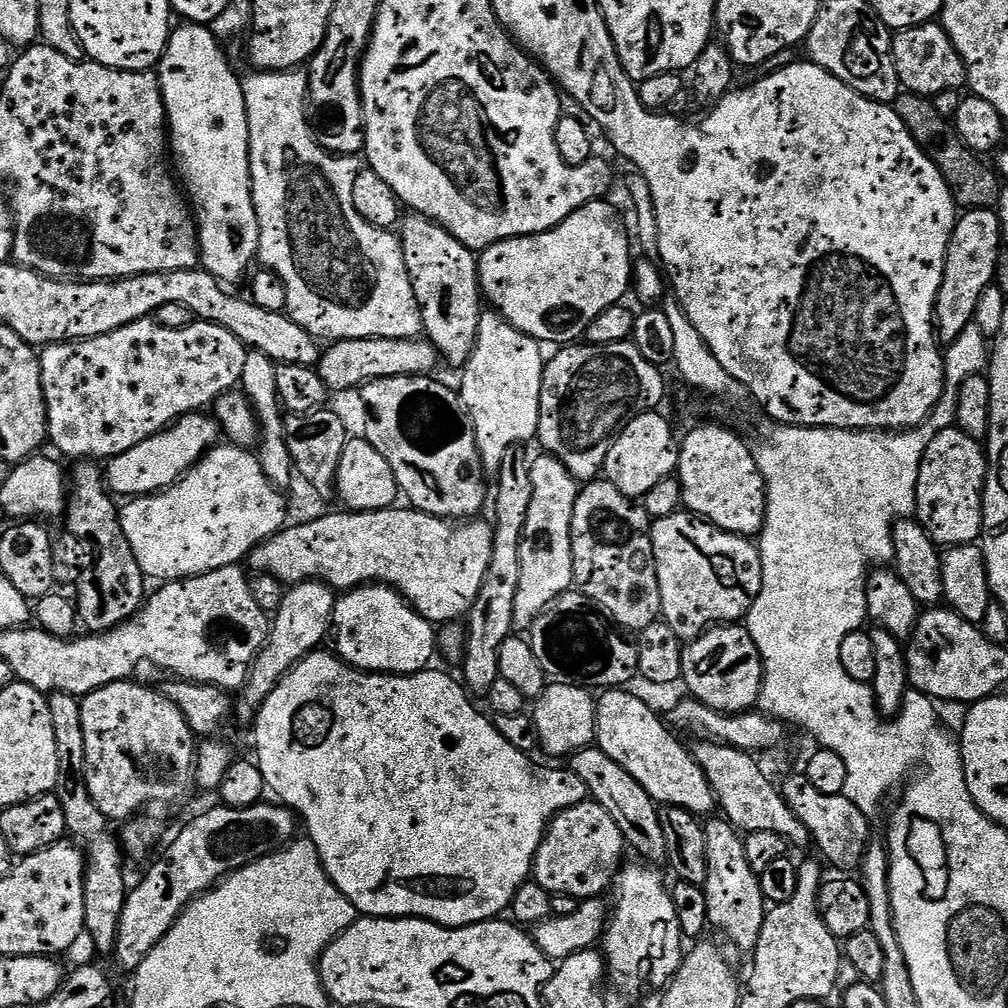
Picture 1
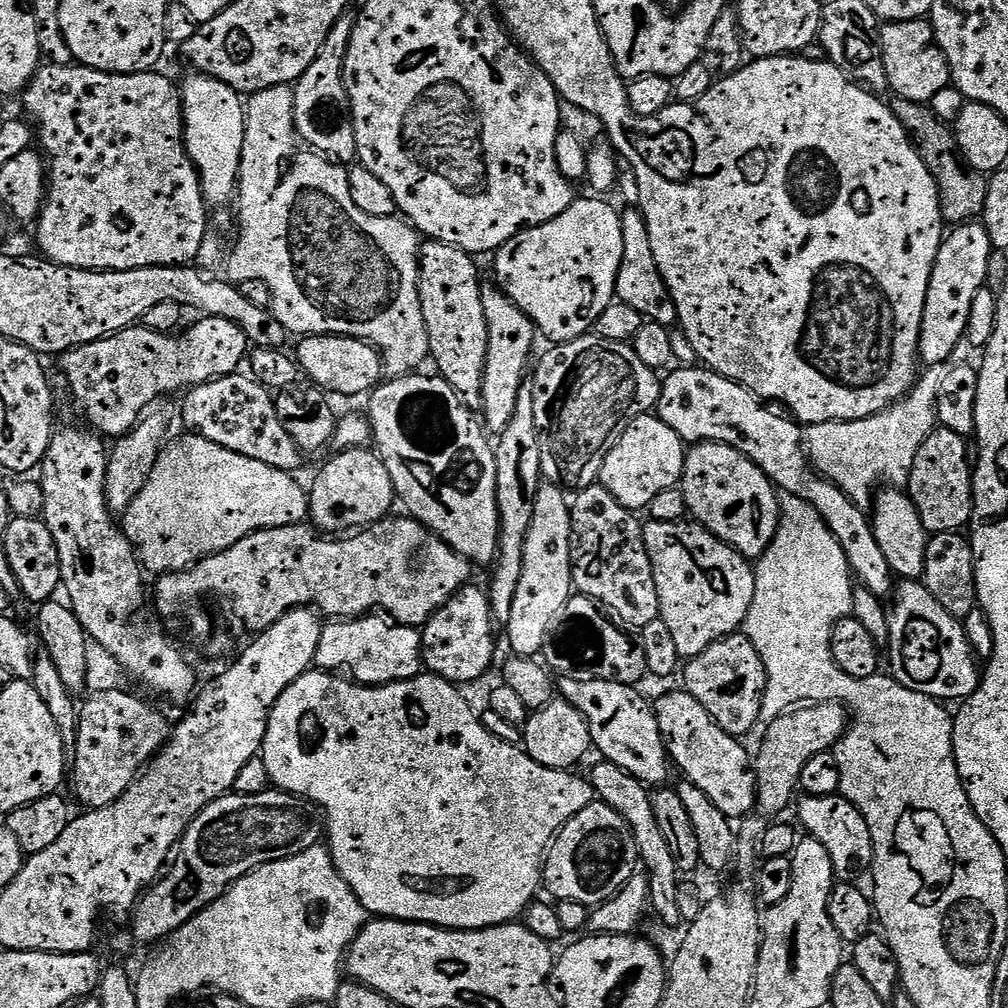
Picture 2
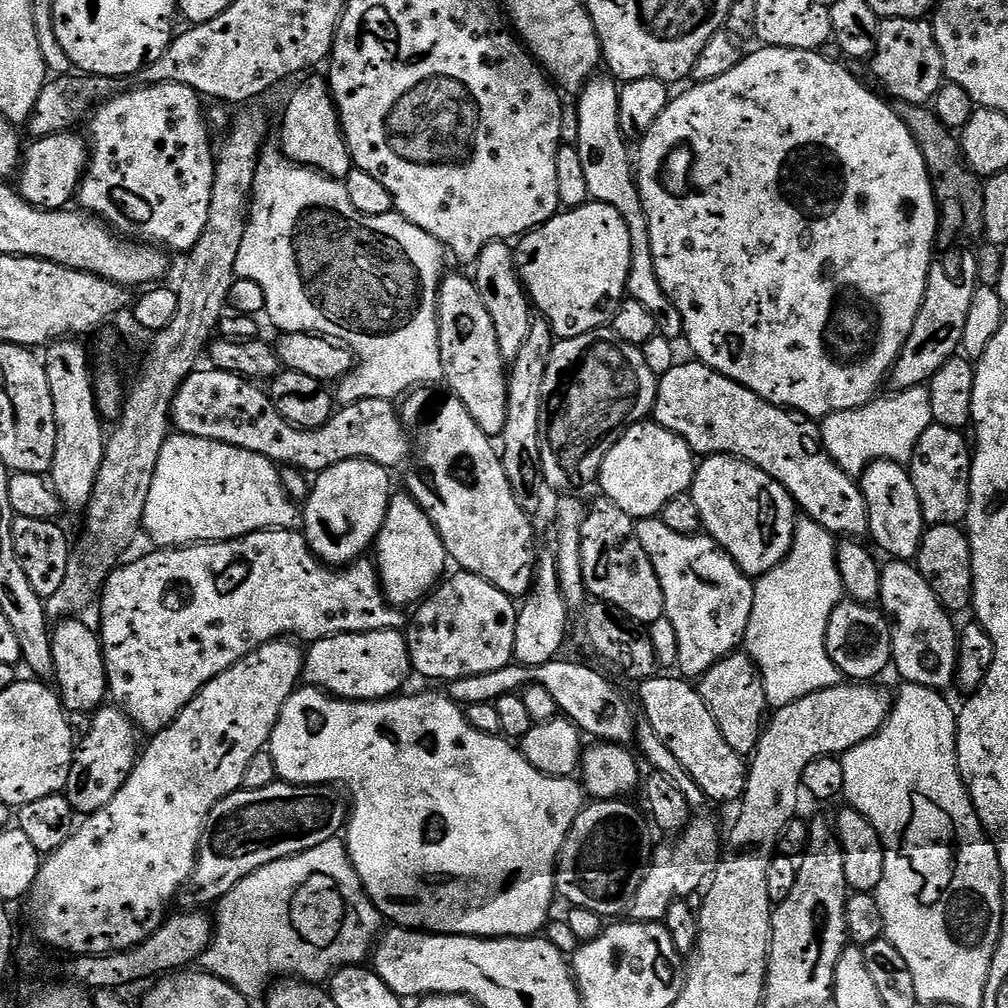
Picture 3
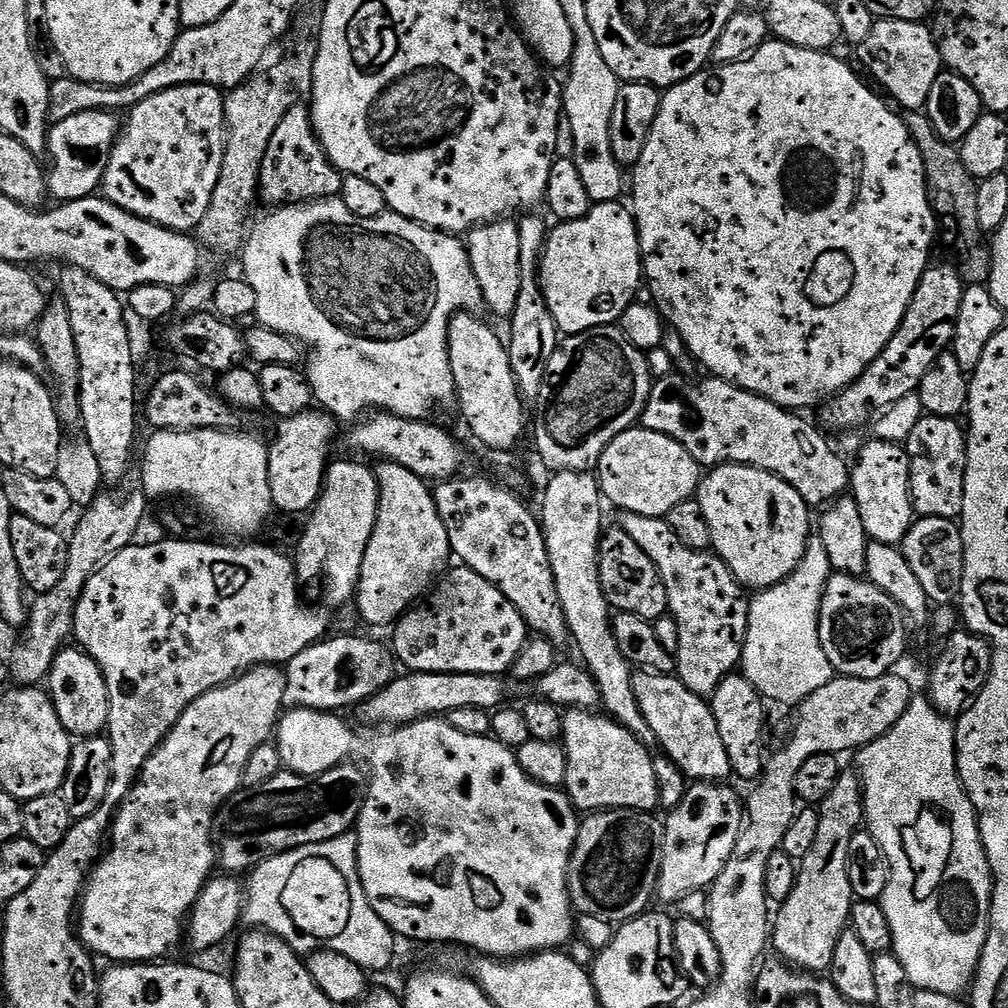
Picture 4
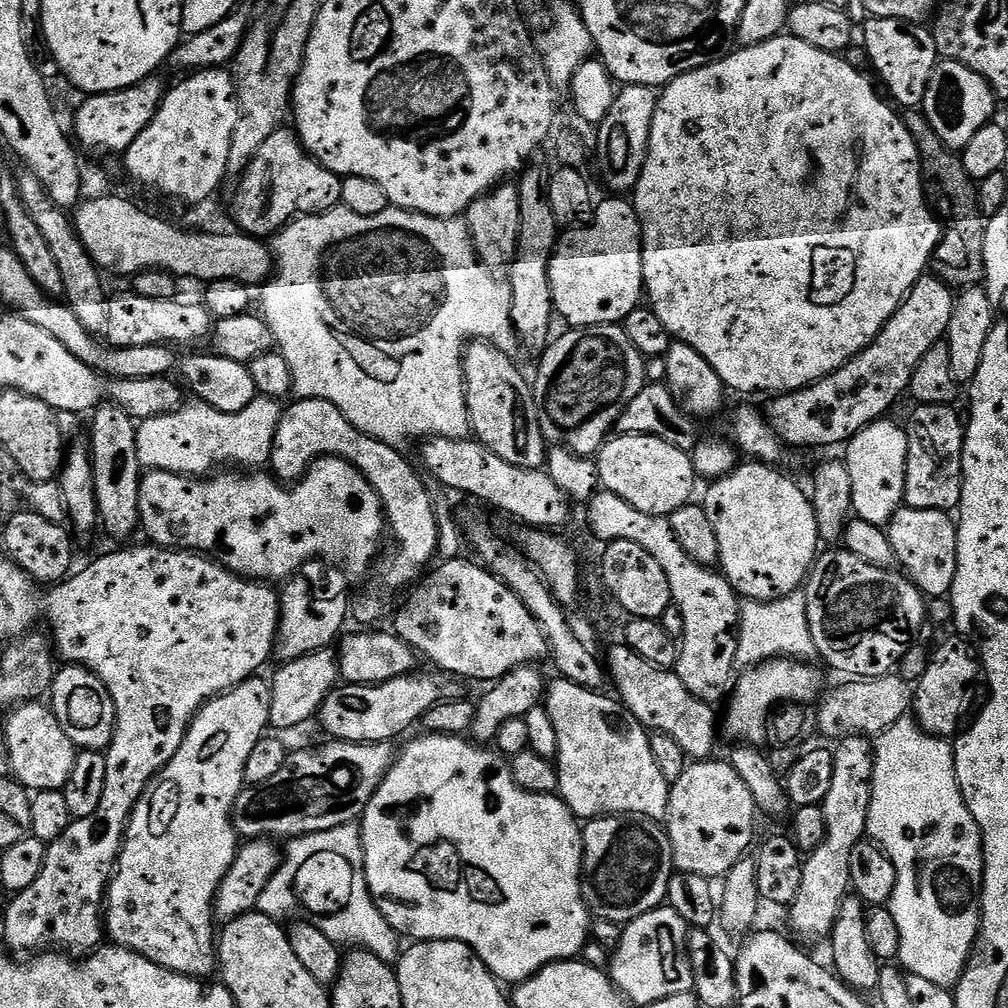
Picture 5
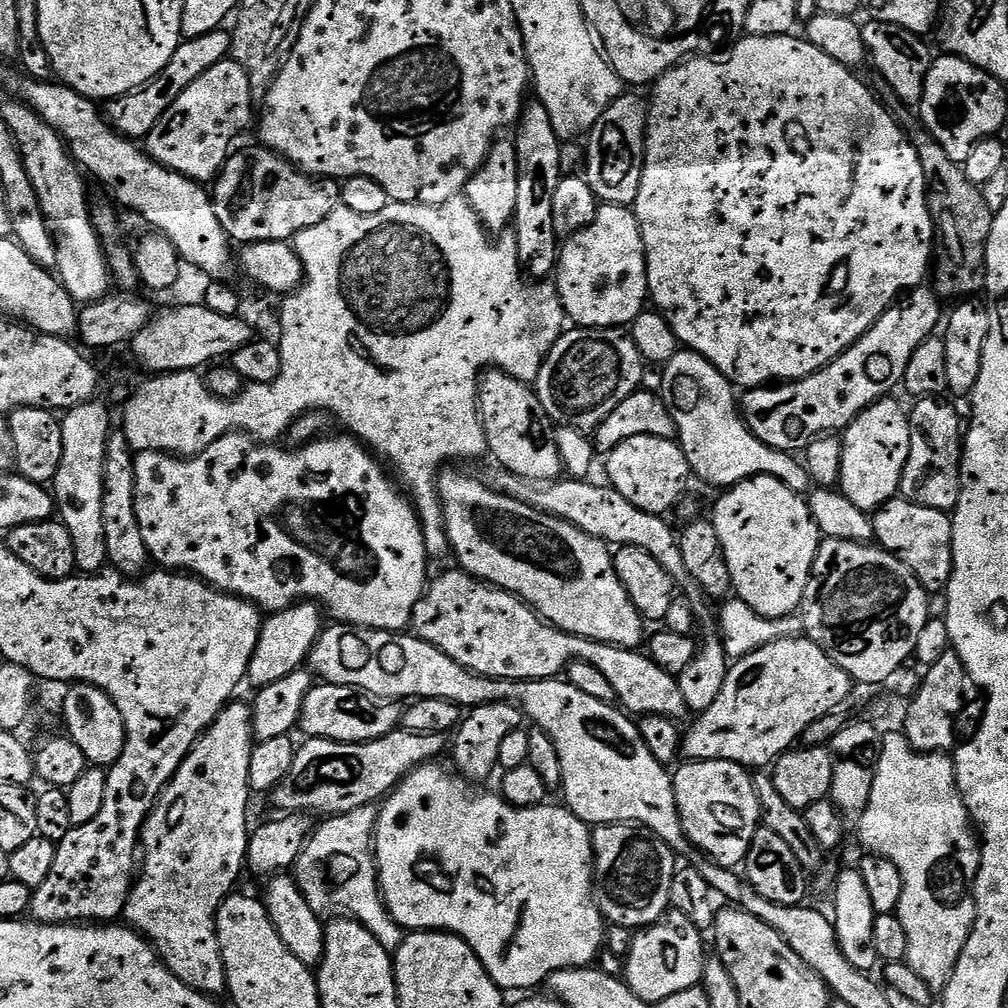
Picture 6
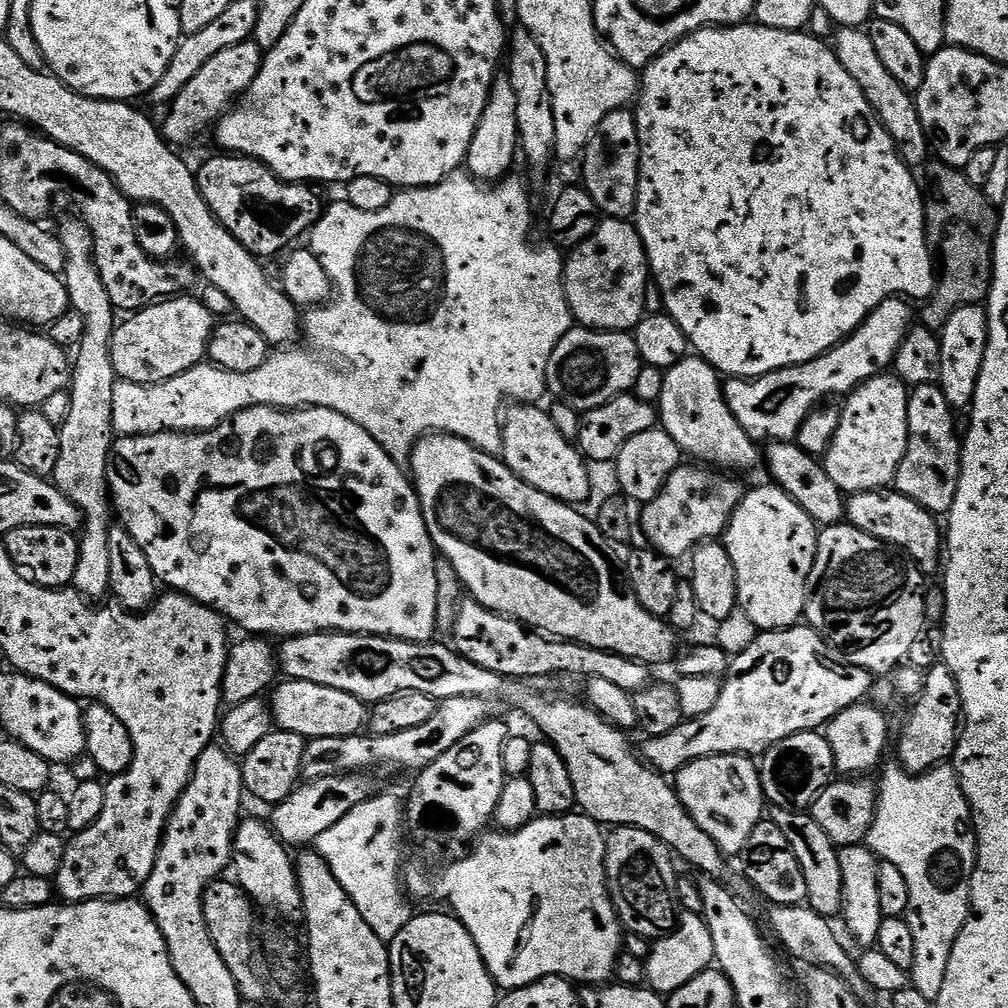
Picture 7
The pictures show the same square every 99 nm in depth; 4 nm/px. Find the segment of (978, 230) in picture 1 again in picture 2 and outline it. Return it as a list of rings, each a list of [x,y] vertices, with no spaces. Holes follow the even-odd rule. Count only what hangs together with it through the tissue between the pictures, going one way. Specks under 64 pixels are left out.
[[[980,222],[955,225],[940,243],[934,270],[930,274],[924,321],[920,331],[920,358],[925,365],[949,363],[956,347],[965,343],[970,322],[970,306],[974,306],[978,290],[987,285],[988,267],[993,251],[990,234],[986,234],[983,223]]]

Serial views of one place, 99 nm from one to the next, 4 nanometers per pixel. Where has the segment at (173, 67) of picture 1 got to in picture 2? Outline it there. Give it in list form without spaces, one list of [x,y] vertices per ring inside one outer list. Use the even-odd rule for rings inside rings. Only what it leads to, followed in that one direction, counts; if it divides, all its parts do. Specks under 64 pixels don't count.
[[[193,71],[192,76],[179,85],[180,102],[184,105],[184,145],[192,165],[200,175],[200,185],[204,191],[204,201],[209,206],[233,203],[238,192],[240,179],[240,163],[242,162],[242,142],[244,141],[245,101],[241,93],[234,91],[226,82],[218,82],[218,78],[207,76],[205,72]]]

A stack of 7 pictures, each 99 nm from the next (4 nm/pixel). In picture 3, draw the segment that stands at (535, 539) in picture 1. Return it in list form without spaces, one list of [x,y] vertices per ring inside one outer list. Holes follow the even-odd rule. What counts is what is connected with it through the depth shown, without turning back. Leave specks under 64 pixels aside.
[[[541,551],[536,562],[536,578],[532,591],[519,605],[516,614],[515,663],[525,668],[533,668],[557,659],[561,655],[560,647],[568,636],[568,615],[570,609],[560,593],[555,555],[551,551]]]

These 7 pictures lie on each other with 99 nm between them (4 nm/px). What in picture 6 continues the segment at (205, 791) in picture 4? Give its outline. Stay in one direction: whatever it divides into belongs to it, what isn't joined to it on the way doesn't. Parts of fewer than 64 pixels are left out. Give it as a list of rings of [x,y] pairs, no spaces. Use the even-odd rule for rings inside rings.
[[[232,702],[221,708],[212,725],[198,737],[196,745],[188,751],[188,756],[182,762],[182,766],[178,766],[171,782],[165,784],[164,791],[157,798],[152,813],[144,823],[144,828],[140,831],[142,863],[139,865],[138,875],[132,885],[132,892],[128,895],[128,901],[124,903],[123,919],[155,948],[156,955],[164,962],[164,967],[171,970],[172,974],[177,976],[186,986],[190,986],[195,992],[204,993],[209,998],[220,998],[220,995],[225,995],[227,989],[226,970],[223,968],[222,954],[219,952],[218,934],[216,933],[216,913],[220,904],[233,894],[237,887],[235,886],[236,879],[239,878],[240,871],[242,873],[245,871],[248,858],[248,838],[250,835],[250,823],[248,824],[248,796],[250,797],[248,771],[250,770],[250,754],[254,747],[252,710],[247,703],[236,703]]]

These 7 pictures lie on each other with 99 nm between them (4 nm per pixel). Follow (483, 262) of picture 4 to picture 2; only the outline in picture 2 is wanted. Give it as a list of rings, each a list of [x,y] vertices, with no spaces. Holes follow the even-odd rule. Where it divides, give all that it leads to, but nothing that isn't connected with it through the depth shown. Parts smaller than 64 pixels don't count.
[[[496,286],[482,287],[482,310],[486,314],[486,322],[488,323],[488,358],[486,360],[486,366],[484,367],[484,390],[482,393],[484,416],[482,412],[482,420],[493,433],[499,434],[503,432],[508,423],[511,422],[512,415],[516,410],[520,387],[526,383],[527,376],[524,375],[526,375],[527,372],[529,375],[530,372],[528,359],[532,356],[532,343],[538,340],[538,333],[530,317],[527,316],[505,292],[500,291]]]

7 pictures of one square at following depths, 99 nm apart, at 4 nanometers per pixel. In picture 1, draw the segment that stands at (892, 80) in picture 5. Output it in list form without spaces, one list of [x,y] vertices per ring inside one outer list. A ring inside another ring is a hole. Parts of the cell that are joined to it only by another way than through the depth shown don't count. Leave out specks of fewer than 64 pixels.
[[[939,22],[899,29],[892,37],[892,57],[901,89],[913,92],[915,96],[935,98],[942,94],[942,90],[965,87],[968,75],[962,58],[958,50],[954,50],[954,42],[950,42],[943,24]]]

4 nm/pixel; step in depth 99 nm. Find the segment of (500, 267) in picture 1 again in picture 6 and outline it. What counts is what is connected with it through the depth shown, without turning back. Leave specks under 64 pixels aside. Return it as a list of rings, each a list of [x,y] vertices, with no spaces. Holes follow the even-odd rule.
[[[601,203],[594,222],[563,241],[554,283],[565,317],[573,325],[582,328],[631,325],[645,311],[649,299],[648,267],[635,211],[623,204]]]

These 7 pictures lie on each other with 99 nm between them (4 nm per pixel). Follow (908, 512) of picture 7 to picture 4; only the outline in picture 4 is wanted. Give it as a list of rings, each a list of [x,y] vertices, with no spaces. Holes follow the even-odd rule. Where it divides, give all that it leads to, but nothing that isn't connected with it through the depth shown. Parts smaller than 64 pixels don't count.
[[[929,516],[913,519],[902,551],[906,562],[910,562],[910,570],[914,570],[918,582],[922,582],[922,590],[926,590],[933,605],[957,603],[964,573],[964,543],[956,520]]]

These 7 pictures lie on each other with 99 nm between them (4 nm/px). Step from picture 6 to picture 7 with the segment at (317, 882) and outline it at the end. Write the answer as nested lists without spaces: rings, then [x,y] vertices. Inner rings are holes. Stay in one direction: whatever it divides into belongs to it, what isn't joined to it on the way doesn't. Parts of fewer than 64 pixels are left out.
[[[383,792],[354,806],[342,822],[334,822],[334,826],[316,840],[314,848],[328,863],[334,878],[342,882],[362,918],[370,922],[370,930],[374,930],[378,938],[390,942],[398,930],[412,920],[414,909],[404,901],[402,872],[400,876],[400,824],[402,828],[406,808],[394,793]]]

